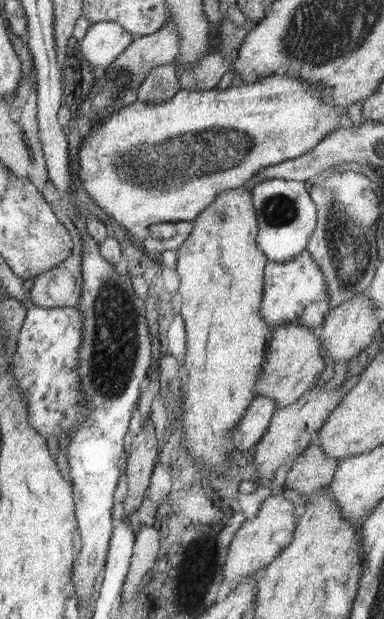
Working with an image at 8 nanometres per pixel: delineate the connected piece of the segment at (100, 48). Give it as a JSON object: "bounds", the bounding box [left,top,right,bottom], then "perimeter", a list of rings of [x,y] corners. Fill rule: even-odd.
{"bounds":[78,22,136,68],"perimeter":[[[96,22],[78,41],[81,52],[91,66],[107,68],[127,49],[136,36],[116,22]]]}

